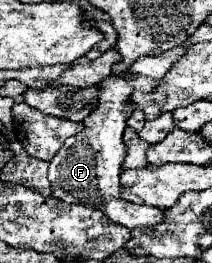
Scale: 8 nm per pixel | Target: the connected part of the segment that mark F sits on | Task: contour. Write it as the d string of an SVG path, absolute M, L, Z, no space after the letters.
M185 45L169 49L165 53L153 55L153 57L141 57L137 59L135 65L131 65L129 73L137 75L135 79L123 79L123 77L107 77L99 85L99 103L97 109L83 121L85 129L69 137L63 147L57 151L57 155L51 159L49 165L49 181L51 181L51 193L67 203L81 203L91 209L103 211L113 223L119 223L127 229L135 227L153 227L163 223L165 213L157 207L149 205L133 205L121 197L121 163L125 159L125 145L123 145L123 131L125 131L125 119L127 119L127 107L129 95L139 89L139 91L153 91L163 75L169 71L169 67L183 57Z

